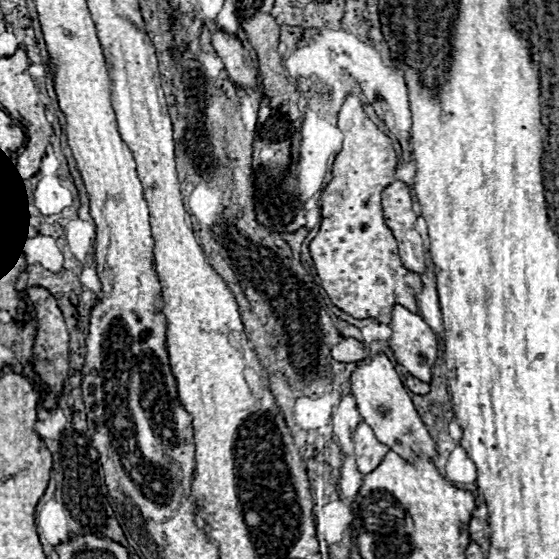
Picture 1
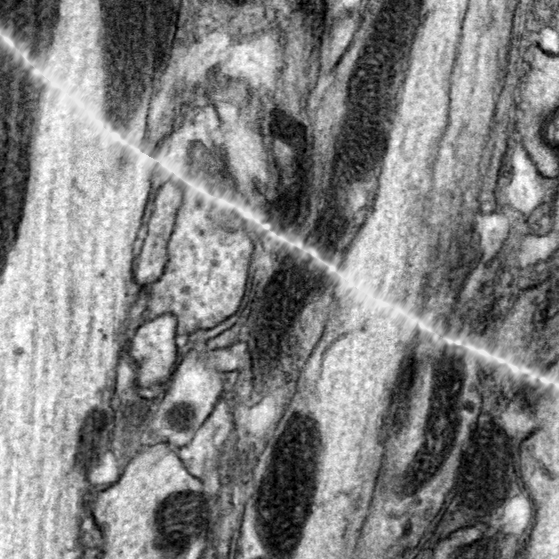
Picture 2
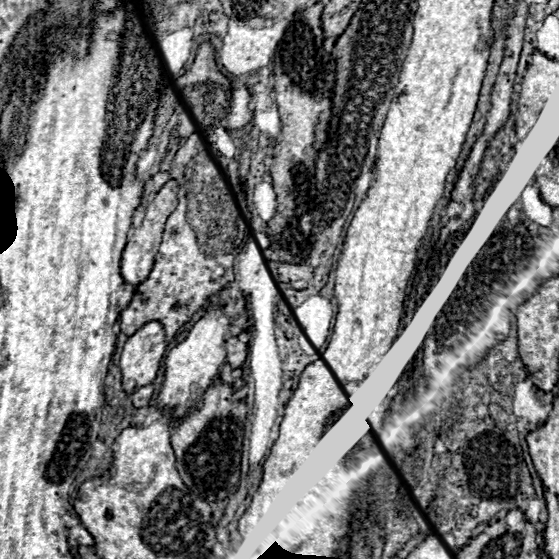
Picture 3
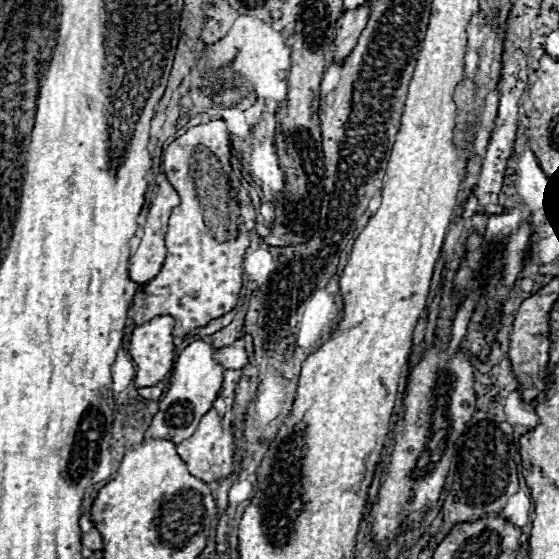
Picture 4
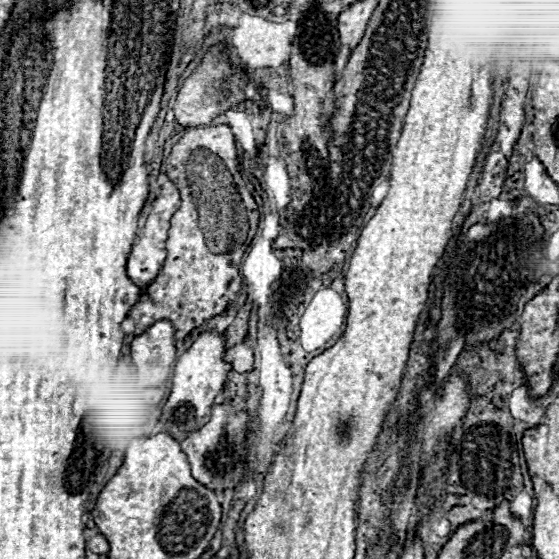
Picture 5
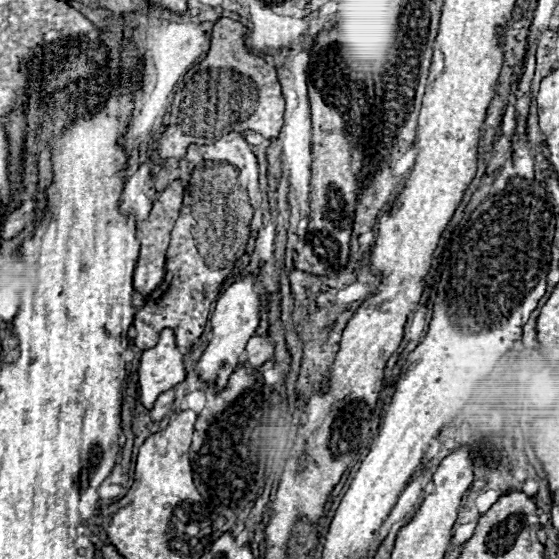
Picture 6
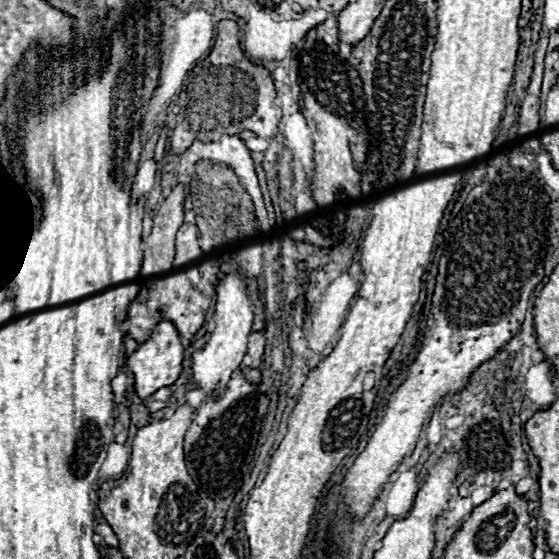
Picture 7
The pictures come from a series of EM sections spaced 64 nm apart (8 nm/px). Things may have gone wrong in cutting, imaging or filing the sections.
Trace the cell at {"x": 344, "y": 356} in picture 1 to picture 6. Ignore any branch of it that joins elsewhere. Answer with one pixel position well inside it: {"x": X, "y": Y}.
{"x": 259, "y": 350}

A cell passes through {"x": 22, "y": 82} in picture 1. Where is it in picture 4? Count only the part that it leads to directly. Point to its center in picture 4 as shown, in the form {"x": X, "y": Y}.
{"x": 558, "y": 80}

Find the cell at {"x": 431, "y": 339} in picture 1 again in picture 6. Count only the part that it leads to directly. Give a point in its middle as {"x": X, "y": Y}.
{"x": 161, "y": 369}

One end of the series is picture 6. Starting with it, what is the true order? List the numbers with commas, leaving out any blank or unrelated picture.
6, 7, 3, 5, 4, 2, 1

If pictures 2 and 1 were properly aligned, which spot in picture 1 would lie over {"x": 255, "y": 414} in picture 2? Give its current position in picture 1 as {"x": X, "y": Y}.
{"x": 309, "y": 409}

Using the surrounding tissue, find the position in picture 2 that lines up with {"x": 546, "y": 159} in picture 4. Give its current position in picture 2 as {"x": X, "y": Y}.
{"x": 542, "y": 157}

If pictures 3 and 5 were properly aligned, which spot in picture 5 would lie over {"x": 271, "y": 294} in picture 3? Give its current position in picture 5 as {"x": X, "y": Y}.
{"x": 276, "y": 297}

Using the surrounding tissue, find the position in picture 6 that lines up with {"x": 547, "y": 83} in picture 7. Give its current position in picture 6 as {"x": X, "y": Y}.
{"x": 539, "y": 71}

